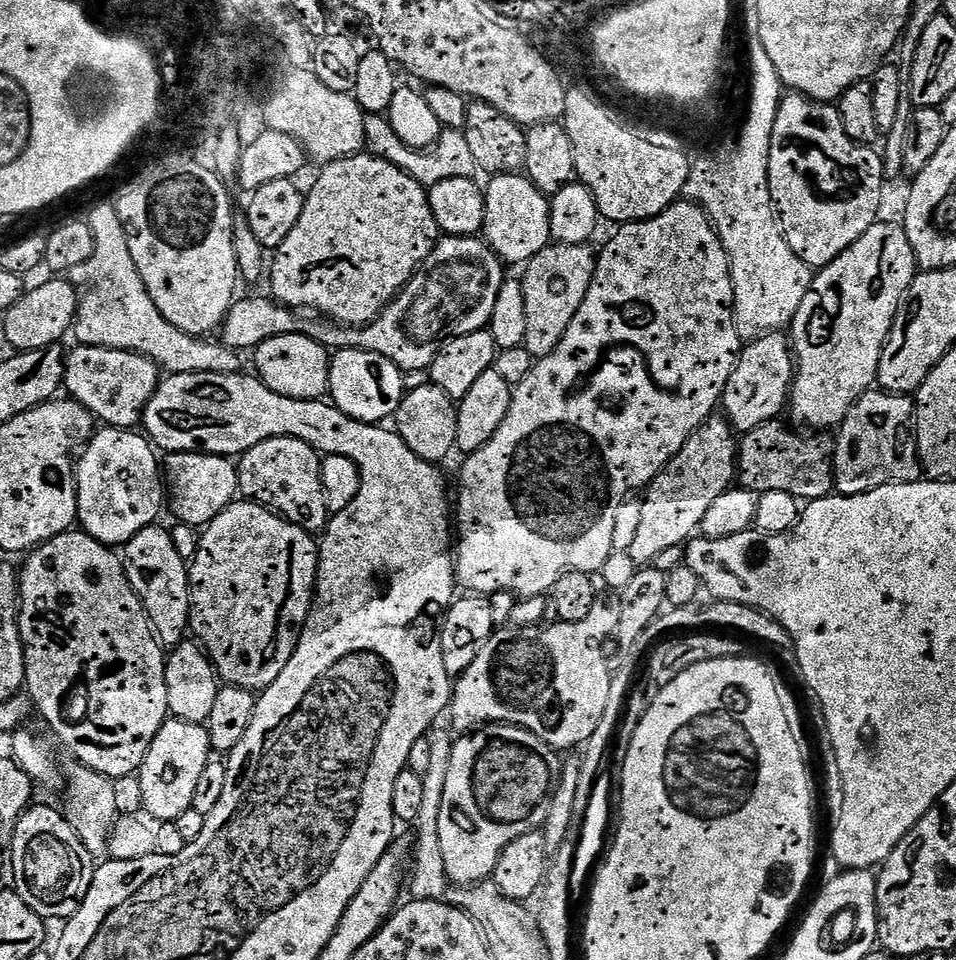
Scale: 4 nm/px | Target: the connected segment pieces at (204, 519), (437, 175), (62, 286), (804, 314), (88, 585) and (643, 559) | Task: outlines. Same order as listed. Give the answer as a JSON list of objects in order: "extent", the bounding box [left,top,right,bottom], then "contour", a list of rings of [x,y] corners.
[{"extent":[164,452,239,528],"contour":[[[173,452],[164,460],[164,474],[166,477],[166,498],[169,513],[172,512],[177,523],[204,528],[224,508],[233,503],[236,491],[239,489],[239,471],[237,465],[229,458],[216,455],[206,455],[197,452]]]},{"extent":[363,114,477,187],"contour":[[[368,114],[363,122],[364,147],[367,155],[380,157],[392,165],[398,166],[403,172],[410,174],[424,187],[432,187],[446,178],[473,177],[477,173],[476,163],[471,156],[470,146],[466,143],[463,131],[445,129],[441,131],[432,147],[423,154],[417,149],[406,147],[390,126],[387,117],[379,114]]]},{"extent":[4,278,81,352],"contour":[[[48,278],[37,288],[29,287],[13,308],[8,309],[4,320],[4,336],[16,352],[29,352],[60,344],[63,336],[73,331],[81,297],[77,285],[68,278]]]},{"extent":[790,222,918,430],"contour":[[[883,222],[873,224],[872,228],[866,230],[866,234],[862,234],[862,238],[858,238],[858,242],[854,242],[849,246],[837,260],[830,262],[825,268],[819,269],[815,273],[813,284],[802,300],[802,304],[798,307],[796,316],[793,317],[790,323],[790,345],[794,353],[795,363],[795,376],[792,378],[790,389],[790,409],[792,408],[792,416],[798,423],[809,424],[812,427],[809,429],[812,430],[835,429],[844,420],[844,415],[852,409],[854,402],[858,402],[858,398],[877,383],[876,375],[878,374],[880,355],[884,349],[885,342],[888,341],[894,318],[898,314],[898,306],[916,275],[918,275],[918,265],[914,258],[914,250],[906,238],[903,227],[899,223],[883,224]]]},{"extent":[19,530,169,782],"contour":[[[69,530],[50,538],[45,544],[31,549],[24,569],[19,569],[20,577],[20,637],[24,643],[24,657],[26,658],[26,692],[30,697],[35,711],[52,727],[52,732],[77,756],[83,767],[90,768],[109,776],[114,782],[123,776],[137,775],[158,734],[158,730],[169,719],[168,695],[166,694],[166,652],[162,647],[143,602],[136,596],[136,591],[130,586],[126,564],[119,555],[116,556],[109,545],[98,542],[93,536],[88,536],[83,530]]]},{"extent":[628,414,738,566],"contour":[[[720,414],[713,415],[689,438],[686,446],[652,479],[643,493],[644,505],[628,544],[633,565],[648,566],[663,552],[685,543],[699,529],[714,498],[733,487],[738,476],[738,440],[731,425]]]}]

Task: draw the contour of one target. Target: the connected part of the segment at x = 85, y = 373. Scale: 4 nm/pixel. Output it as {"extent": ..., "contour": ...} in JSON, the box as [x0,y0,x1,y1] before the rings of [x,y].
{"extent":[63,346,162,429],"contour":[[[76,346],[67,355],[63,387],[71,399],[84,404],[101,425],[135,429],[143,421],[150,398],[162,381],[162,369],[141,352],[123,352],[117,348]]]}

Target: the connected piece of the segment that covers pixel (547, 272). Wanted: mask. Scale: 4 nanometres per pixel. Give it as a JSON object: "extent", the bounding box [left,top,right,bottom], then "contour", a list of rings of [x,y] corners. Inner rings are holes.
{"extent":[522,243,596,358],"contour":[[[549,243],[547,248],[539,252],[534,259],[529,260],[523,269],[522,283],[526,294],[526,338],[524,339],[523,351],[528,351],[532,358],[548,356],[558,346],[558,342],[566,334],[570,322],[574,322],[574,314],[578,306],[586,298],[590,290],[592,275],[596,269],[596,256],[591,252],[588,244],[558,244]]]}

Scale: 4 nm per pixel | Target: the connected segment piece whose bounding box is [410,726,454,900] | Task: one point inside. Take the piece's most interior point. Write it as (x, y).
(428, 875)

